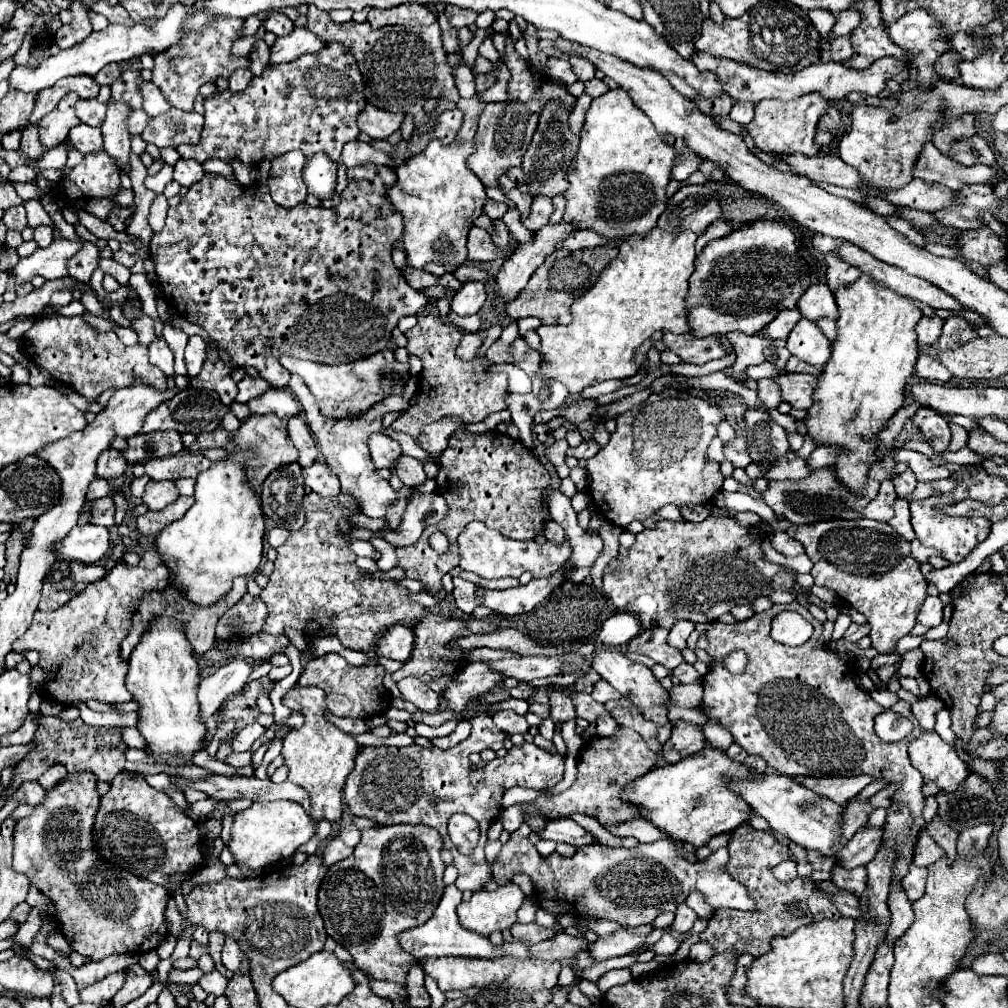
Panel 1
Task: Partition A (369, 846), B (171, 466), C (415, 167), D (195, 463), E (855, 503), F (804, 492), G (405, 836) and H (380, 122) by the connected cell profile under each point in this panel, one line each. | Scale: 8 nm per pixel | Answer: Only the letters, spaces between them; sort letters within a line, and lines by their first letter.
A G
B D
C
E F
H

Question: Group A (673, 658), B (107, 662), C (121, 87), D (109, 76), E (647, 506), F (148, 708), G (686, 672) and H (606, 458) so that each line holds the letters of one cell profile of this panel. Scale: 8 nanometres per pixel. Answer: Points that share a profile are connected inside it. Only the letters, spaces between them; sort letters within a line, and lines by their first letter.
A
B
C
D
E H
F
G

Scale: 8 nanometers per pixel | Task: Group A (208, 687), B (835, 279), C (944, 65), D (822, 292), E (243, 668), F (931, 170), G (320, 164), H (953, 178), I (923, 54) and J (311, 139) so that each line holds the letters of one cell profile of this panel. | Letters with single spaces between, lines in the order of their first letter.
A E
B
C
D
F H
G
I
J

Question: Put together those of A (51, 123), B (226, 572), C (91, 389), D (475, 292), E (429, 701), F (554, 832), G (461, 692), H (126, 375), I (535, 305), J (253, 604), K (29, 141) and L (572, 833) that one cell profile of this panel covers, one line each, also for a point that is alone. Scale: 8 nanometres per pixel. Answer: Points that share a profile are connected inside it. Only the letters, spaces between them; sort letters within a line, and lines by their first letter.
A
B
C H
D
E
F L
G
I
J
K

